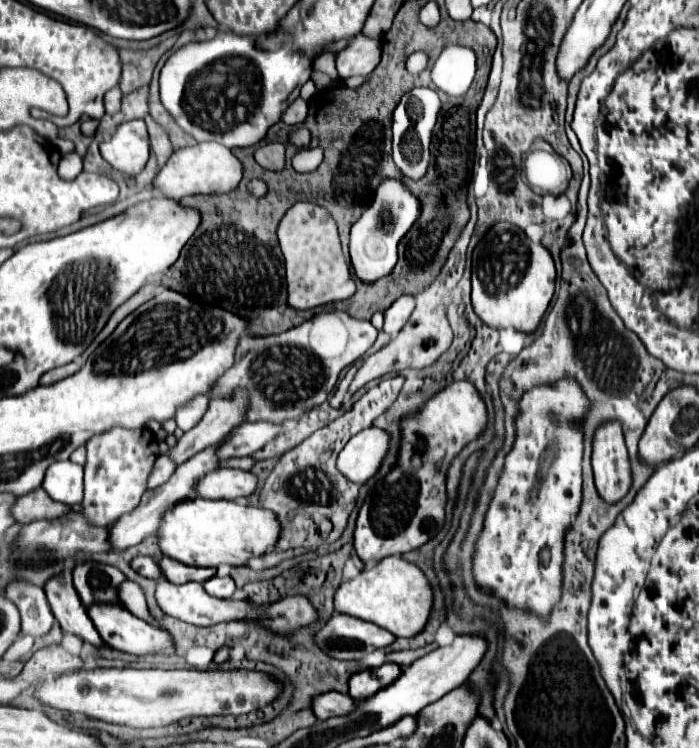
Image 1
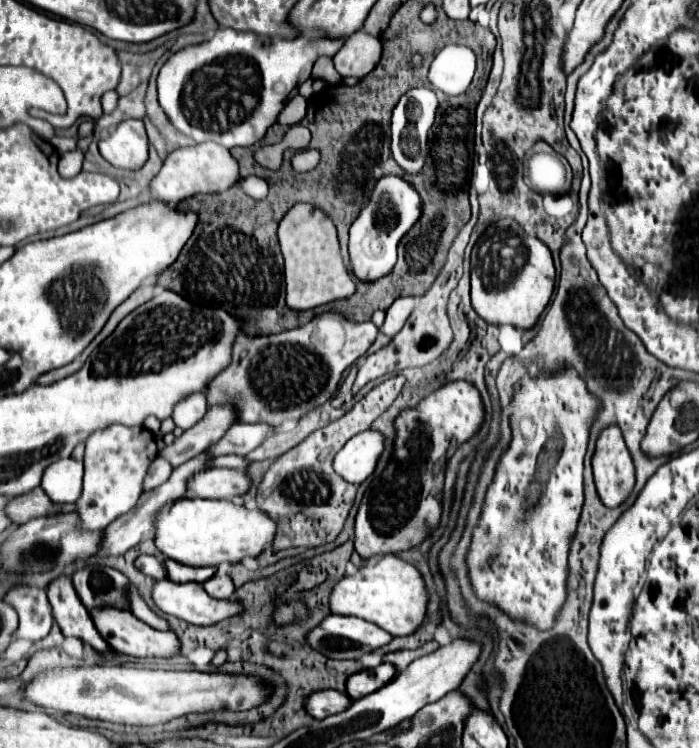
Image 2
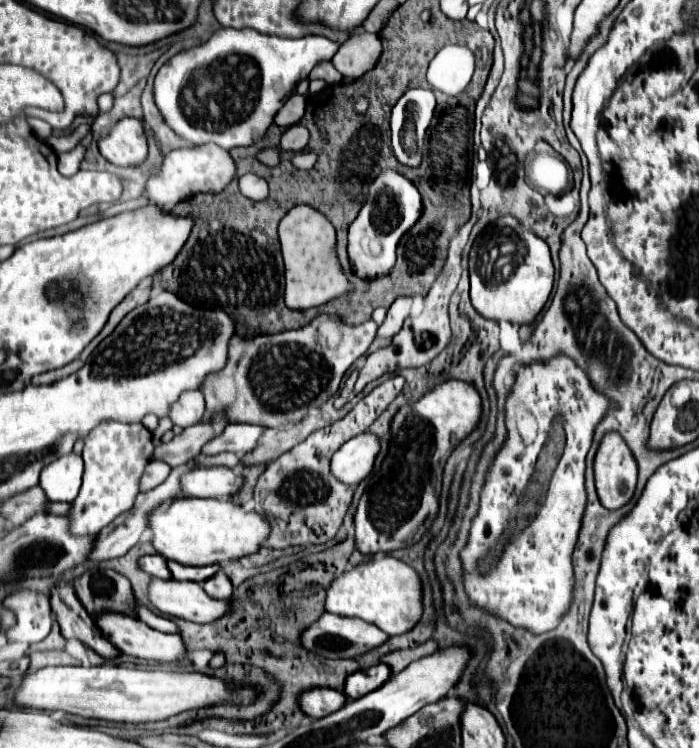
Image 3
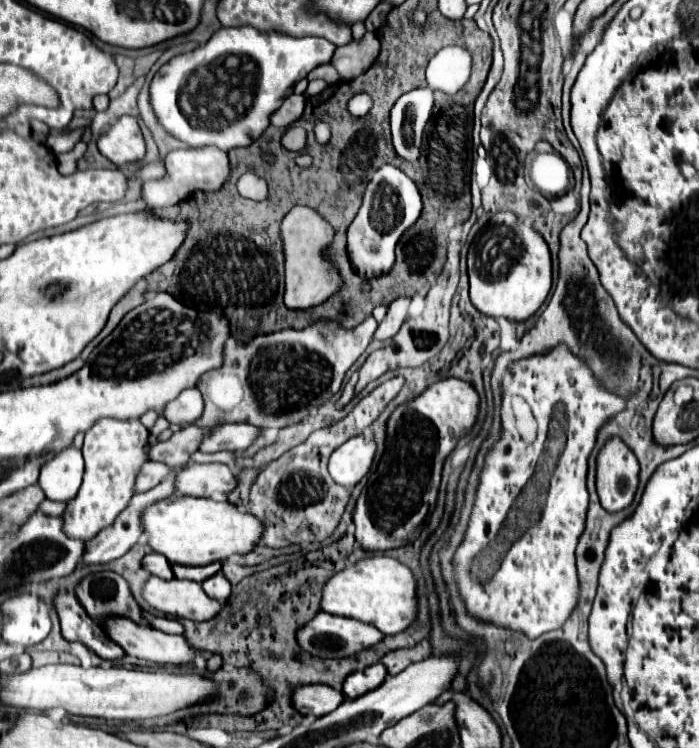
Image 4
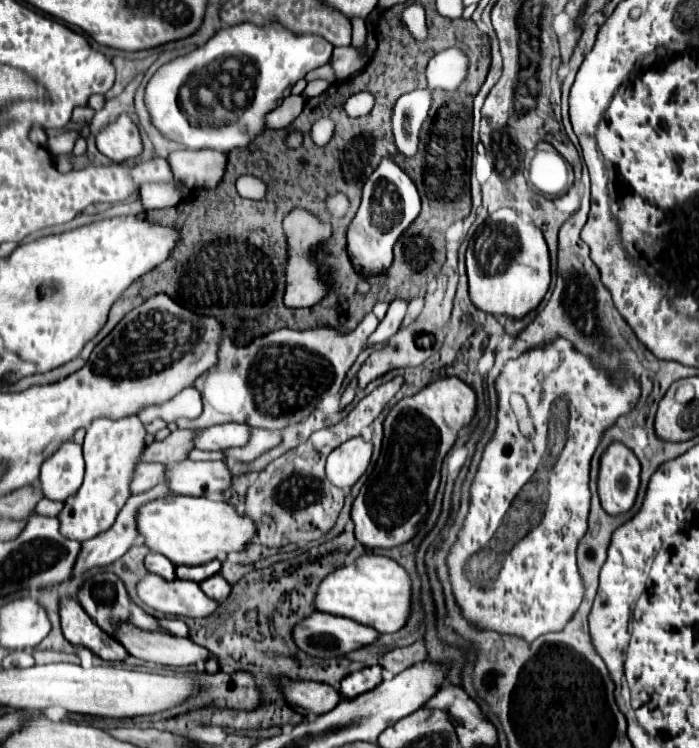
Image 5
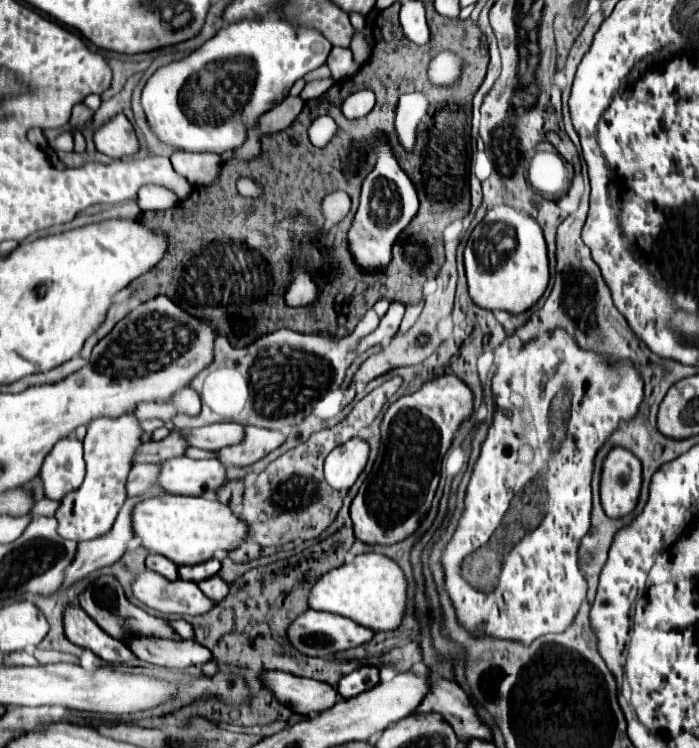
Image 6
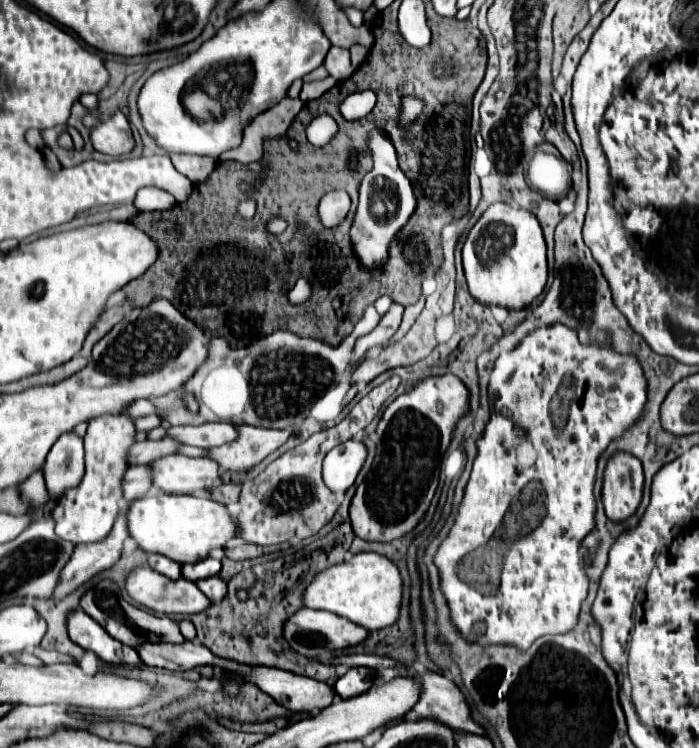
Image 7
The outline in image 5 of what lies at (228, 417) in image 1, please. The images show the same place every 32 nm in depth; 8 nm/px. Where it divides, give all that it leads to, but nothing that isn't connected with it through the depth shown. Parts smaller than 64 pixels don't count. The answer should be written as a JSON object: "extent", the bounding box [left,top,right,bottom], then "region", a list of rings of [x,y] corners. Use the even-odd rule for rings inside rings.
{"extent":[142,430,194,464],"region":[[[174,430],[166,440],[152,442],[144,446],[142,462],[160,462],[160,464],[172,464],[178,460],[184,460],[188,452],[194,448],[194,430]]]}

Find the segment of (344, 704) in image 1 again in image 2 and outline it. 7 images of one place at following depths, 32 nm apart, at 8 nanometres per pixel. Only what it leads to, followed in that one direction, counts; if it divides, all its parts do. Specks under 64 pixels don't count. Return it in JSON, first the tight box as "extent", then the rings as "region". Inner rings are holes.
{"extent":[304,690,350,720],"region":[[[318,690],[312,692],[306,700],[304,700],[304,708],[310,716],[314,716],[316,720],[322,720],[334,712],[342,712],[350,706],[350,698],[338,690]]]}

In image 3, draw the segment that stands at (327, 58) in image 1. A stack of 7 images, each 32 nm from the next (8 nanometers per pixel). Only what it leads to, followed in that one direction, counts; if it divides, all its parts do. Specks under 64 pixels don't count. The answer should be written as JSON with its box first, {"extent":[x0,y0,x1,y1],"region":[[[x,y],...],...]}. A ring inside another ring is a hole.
{"extent":[310,62,342,84],"region":[[[320,62],[320,64],[318,64],[314,70],[312,70],[310,78],[322,78],[322,80],[332,82],[332,84],[342,82],[342,76],[338,74],[338,70],[336,70],[336,68],[334,68],[330,62]]]}

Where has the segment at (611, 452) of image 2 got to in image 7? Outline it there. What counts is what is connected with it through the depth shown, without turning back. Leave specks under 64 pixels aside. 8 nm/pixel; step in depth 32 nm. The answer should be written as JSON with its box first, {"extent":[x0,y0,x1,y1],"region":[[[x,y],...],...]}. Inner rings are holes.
{"extent":[602,454,644,522],"region":[[[614,454],[606,466],[602,502],[608,520],[624,522],[640,506],[644,494],[644,472],[640,460],[630,454]]]}

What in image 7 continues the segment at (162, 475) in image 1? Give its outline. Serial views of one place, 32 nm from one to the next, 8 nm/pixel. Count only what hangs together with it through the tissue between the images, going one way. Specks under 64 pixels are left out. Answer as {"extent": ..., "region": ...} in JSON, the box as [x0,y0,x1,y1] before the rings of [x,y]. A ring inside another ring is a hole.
{"extent":[122,466,152,500],"region":[[[130,466],[124,474],[124,486],[122,486],[124,500],[136,500],[146,496],[152,488],[152,482],[148,476],[150,472],[146,466]]]}

